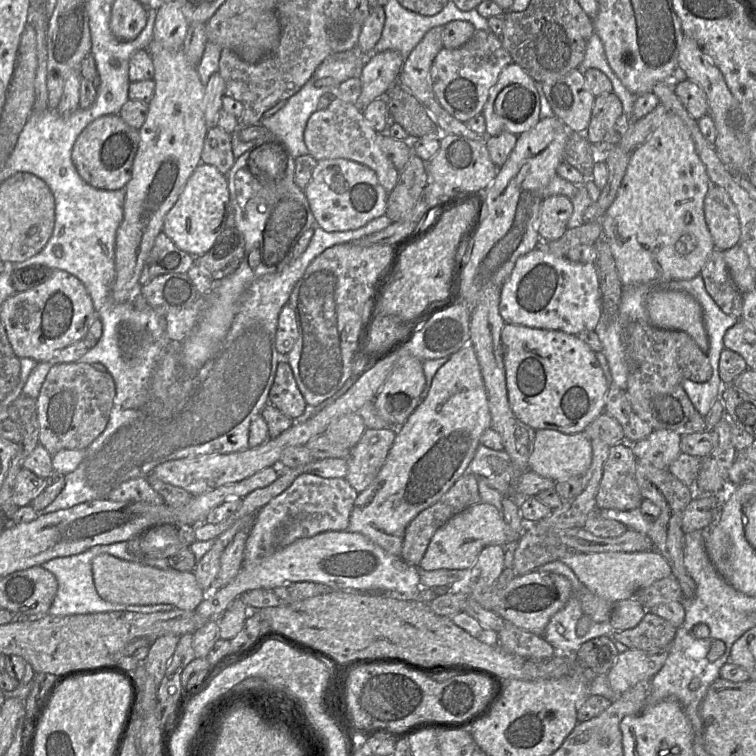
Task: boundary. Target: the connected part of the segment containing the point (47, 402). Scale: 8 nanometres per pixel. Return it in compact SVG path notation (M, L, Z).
M52 363L36 398L39 444L51 455L62 449L85 450L105 429L113 407L114 396L115 383L107 371L98 371L89 363Z

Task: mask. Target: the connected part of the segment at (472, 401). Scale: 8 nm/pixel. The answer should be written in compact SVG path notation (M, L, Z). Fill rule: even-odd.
M471 343L462 347L459 351L449 356L448 361L435 374L430 390L426 398L418 404L415 410L410 414L407 420L396 430L396 437L387 454L384 464L378 472L372 483L362 492L360 492L354 502L352 511L350 513L348 531L357 532L373 543L380 546L387 553L400 556L404 533L407 525L424 509L436 503L450 488L451 486L467 472L467 467L475 456L477 447L480 444L480 438L484 431L491 427L491 415L488 407L487 393L482 378L480 365L476 357L475 350Z

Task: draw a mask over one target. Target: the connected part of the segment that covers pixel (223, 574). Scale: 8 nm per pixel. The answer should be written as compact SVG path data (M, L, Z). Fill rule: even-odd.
M242 528L225 547L220 558L220 570L217 575L219 586L226 585L239 573L244 561L244 549L248 535L248 528Z

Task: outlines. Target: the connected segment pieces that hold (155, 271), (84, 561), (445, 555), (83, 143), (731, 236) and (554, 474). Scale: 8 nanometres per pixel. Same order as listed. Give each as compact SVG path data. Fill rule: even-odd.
M161 232L155 238L153 248L145 261L139 285L143 286L159 275L187 273L194 264L194 256L178 248L164 232Z
M121 541L111 544L95 545L84 552L70 556L56 557L47 562L44 562L41 565L44 569L52 572L55 575L58 582L57 593L49 609L50 614L58 616L67 616L75 614L90 614L111 611L152 613L158 611L172 610L173 608L175 608L175 606L166 603L149 605L131 605L114 603L103 599L98 594L94 585L92 561L96 556L104 553L113 555L117 558L127 561L136 560L136 556L129 552L128 542Z
M479 502L451 517L433 535L419 564L423 570L470 569L479 553L486 546L502 545L512 547L519 534L508 526L501 512L492 504Z
M119 114L100 116L88 124L72 149L72 162L81 178L94 188L118 190L131 178L133 161L139 145L139 130L127 125Z
M711 185L705 196L704 218L715 249L723 252L739 244L740 223L736 207L718 186Z
M552 429L536 430L529 470L553 480L564 481L570 477L582 477L591 465L592 447L584 433L564 434Z

